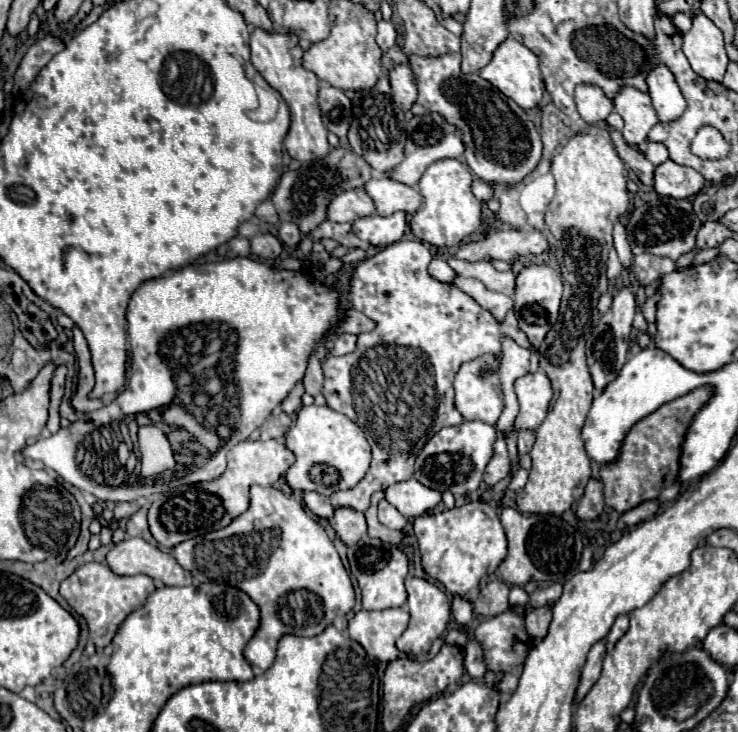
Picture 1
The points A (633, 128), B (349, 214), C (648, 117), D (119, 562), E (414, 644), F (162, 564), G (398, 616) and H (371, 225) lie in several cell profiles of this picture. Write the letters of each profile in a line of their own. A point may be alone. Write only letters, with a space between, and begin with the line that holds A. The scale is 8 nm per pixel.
A C
B
D F
E
G
H

